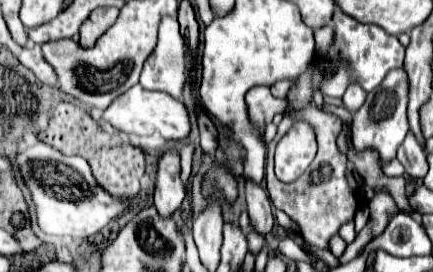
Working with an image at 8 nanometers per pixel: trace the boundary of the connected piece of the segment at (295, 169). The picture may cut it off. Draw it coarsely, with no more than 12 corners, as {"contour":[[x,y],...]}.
{"contour":[[298,119],[276,147],[276,177],[298,179],[316,157],[310,125]]}

